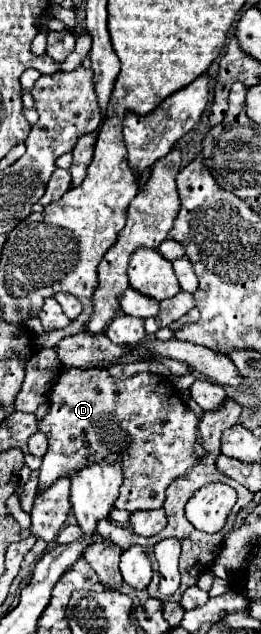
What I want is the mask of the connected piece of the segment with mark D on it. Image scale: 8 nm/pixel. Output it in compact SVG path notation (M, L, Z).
M64 368L58 382L54 384L52 392L50 392L50 408L48 408L48 414L38 420L38 430L48 434L48 450L42 458L42 468L40 468L40 486L38 488L48 488L58 476L70 476L70 472L94 462L94 460L100 460L100 458L110 458L110 460L118 460L120 454L122 454L122 468L124 468L124 484L120 488L120 496L116 500L116 508L124 508L128 512L136 512L136 510L152 510L152 508L162 508L164 506L164 490L166 486L178 478L178 476L184 476L190 468L194 468L196 464L200 464L200 458L196 454L196 440L198 440L198 418L196 414L188 408L188 404L182 402L180 394L178 392L172 392L176 390L170 380L166 376L160 376L160 374L152 374L152 372L138 372L130 378L112 378L104 368L90 368L90 370L80 370L80 368Z

